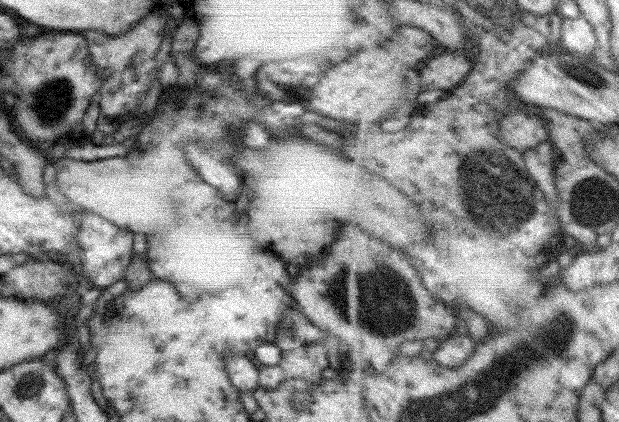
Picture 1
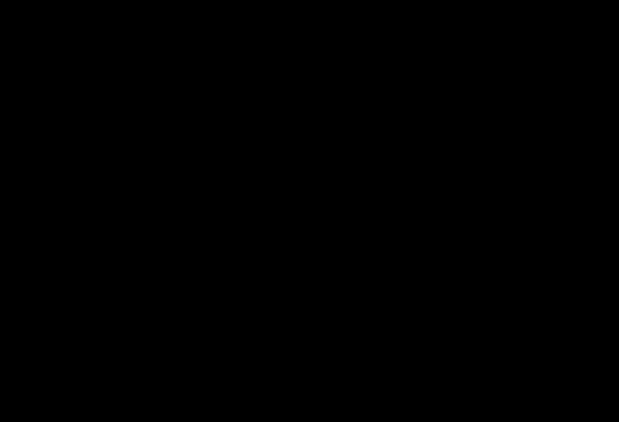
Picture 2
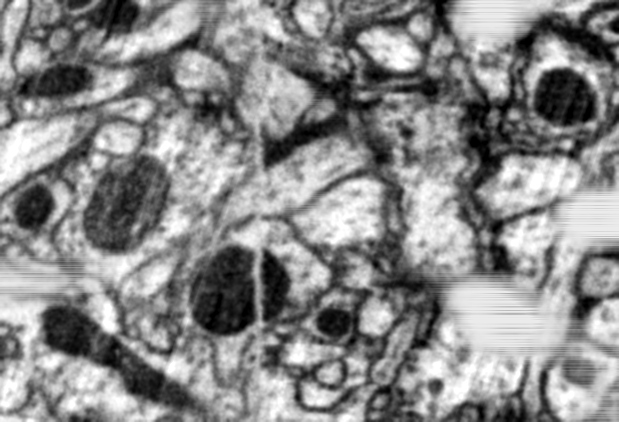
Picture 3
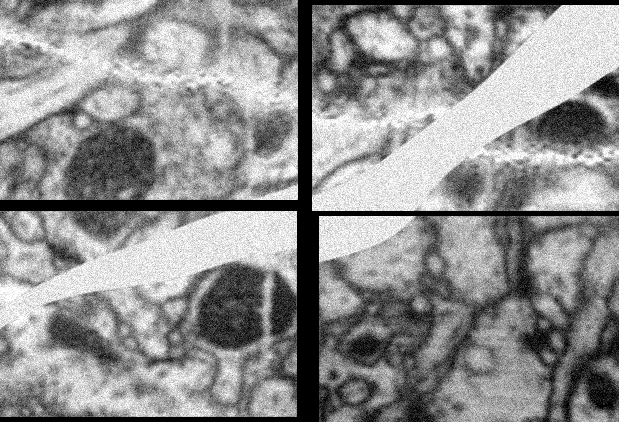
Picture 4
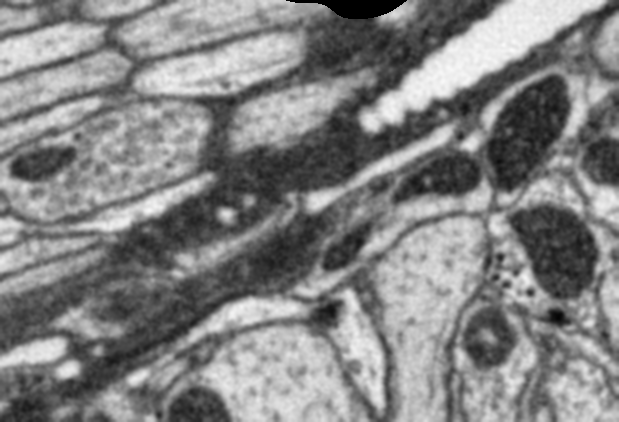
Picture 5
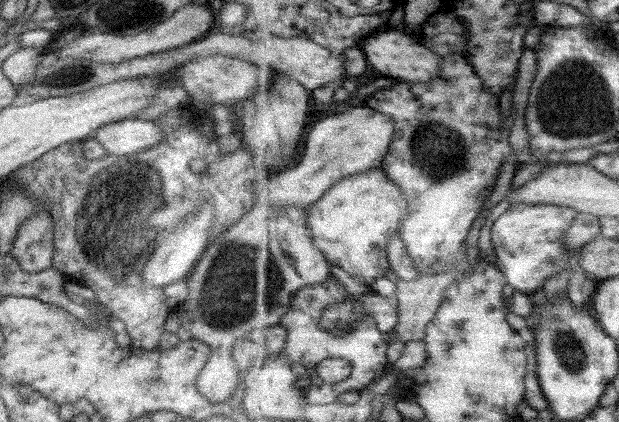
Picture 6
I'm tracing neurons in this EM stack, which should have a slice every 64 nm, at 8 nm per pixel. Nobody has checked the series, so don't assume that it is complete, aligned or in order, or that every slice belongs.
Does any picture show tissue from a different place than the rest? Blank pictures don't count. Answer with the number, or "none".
5

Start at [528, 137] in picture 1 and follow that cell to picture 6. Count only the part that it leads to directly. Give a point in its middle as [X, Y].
[129, 136]

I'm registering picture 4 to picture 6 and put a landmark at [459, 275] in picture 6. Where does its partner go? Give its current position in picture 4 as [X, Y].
[496, 301]

